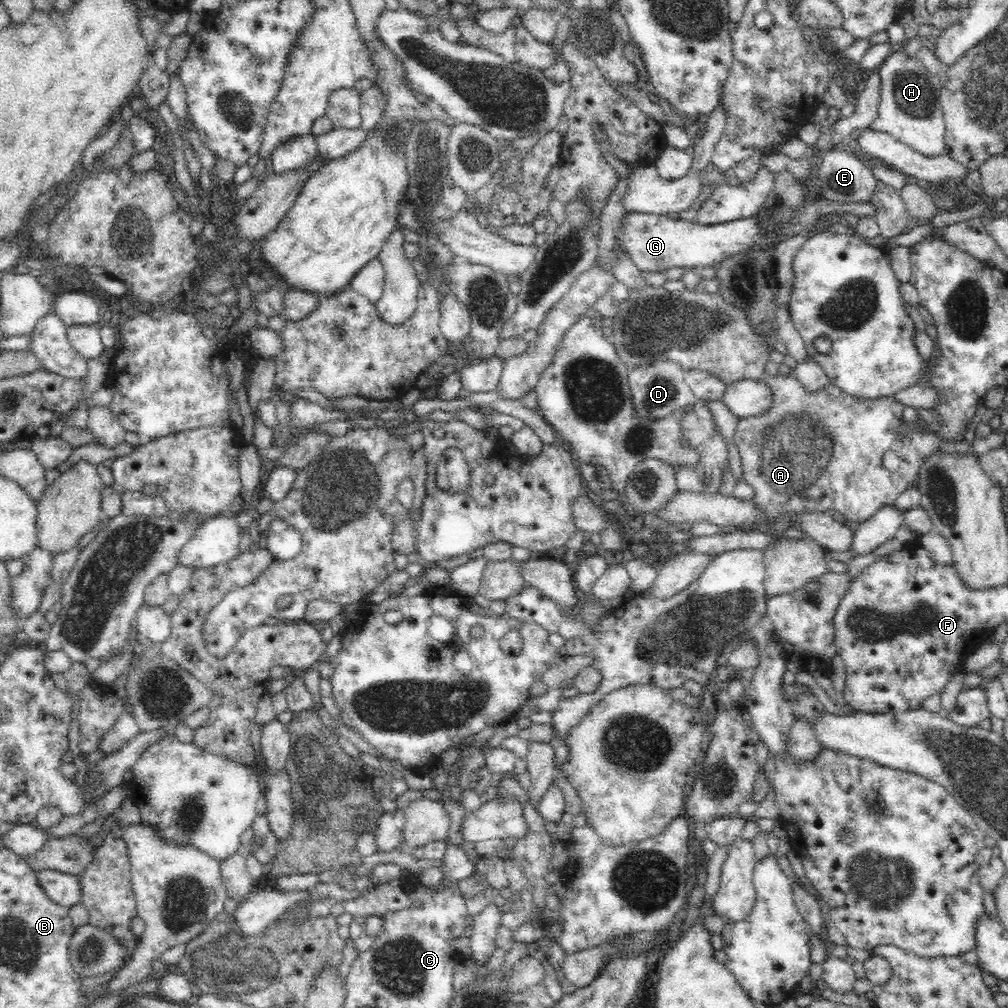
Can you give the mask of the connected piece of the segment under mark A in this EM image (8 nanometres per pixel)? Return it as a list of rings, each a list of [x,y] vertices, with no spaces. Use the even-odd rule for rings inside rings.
[[[793,374],[765,375],[762,380],[774,393],[774,406],[760,416],[740,419],[734,442],[742,460],[741,478],[754,487],[753,502],[769,518],[778,518],[790,510],[827,512],[834,508],[846,521],[860,524],[884,504],[894,504],[906,490],[916,489],[920,464],[932,450],[939,448],[941,439],[934,433],[904,426],[905,406],[893,397],[859,400],[830,383],[820,392],[807,392]],[[890,450],[900,460],[896,472],[889,472],[882,463],[882,457]]]

